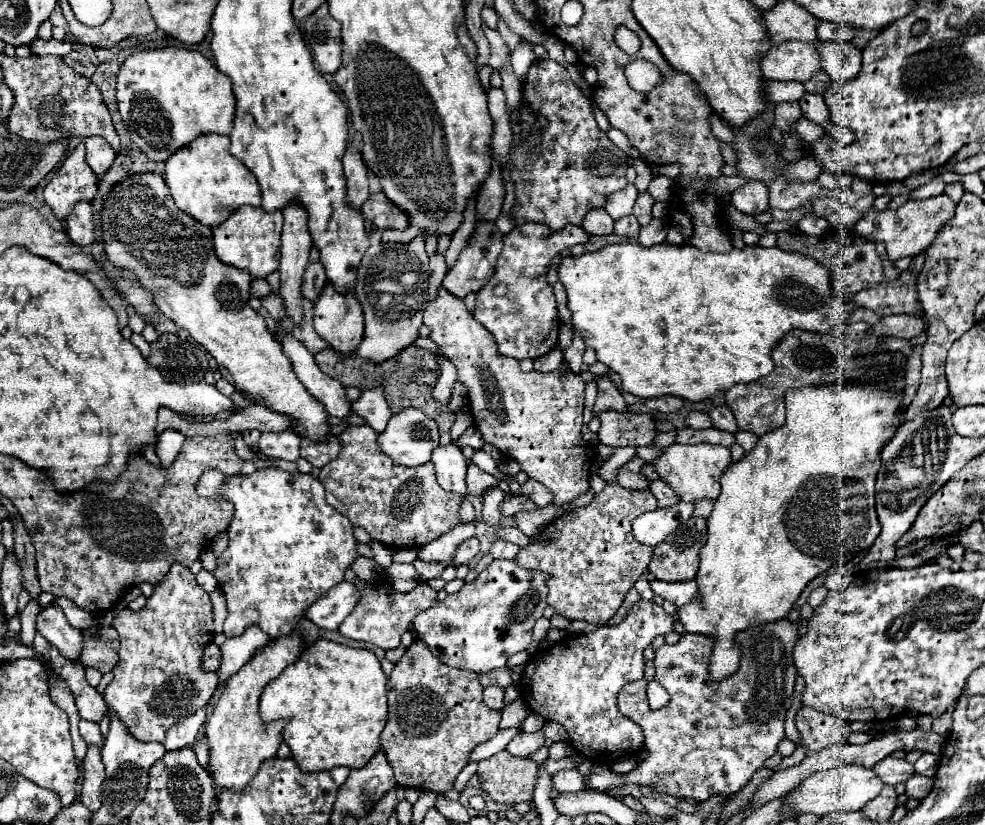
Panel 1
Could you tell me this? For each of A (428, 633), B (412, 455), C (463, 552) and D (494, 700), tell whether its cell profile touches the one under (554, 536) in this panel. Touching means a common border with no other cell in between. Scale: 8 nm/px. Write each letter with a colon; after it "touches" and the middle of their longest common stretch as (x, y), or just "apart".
A: touches (538, 571)
B: apart
C: apart
D: apart

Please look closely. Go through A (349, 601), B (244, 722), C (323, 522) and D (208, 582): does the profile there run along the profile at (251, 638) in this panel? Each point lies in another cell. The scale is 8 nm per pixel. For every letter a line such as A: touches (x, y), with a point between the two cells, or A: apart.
A: apart
B: touches (248, 660)
C: touches (250, 627)
D: apart

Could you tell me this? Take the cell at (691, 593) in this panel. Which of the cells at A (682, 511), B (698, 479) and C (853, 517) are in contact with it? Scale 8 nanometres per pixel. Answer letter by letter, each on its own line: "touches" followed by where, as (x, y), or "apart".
A: apart
B: apart
C: touches (695, 599)

